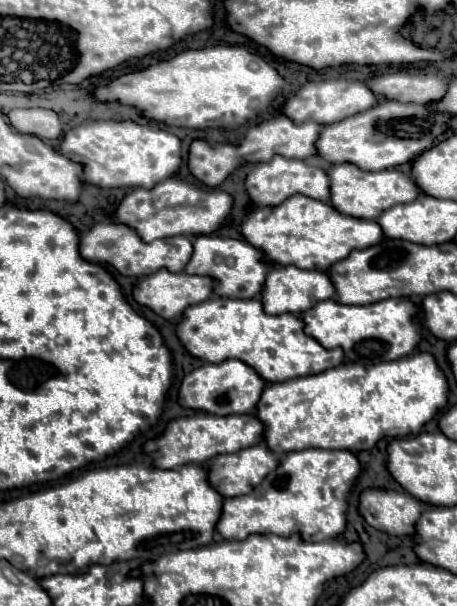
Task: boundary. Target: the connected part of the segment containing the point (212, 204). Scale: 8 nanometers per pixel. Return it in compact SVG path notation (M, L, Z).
M170 177L158 183L154 189L134 189L130 191L122 203L114 209L112 219L126 223L138 231L142 241L150 243L160 237L174 235L206 235L218 231L224 223L228 223L232 213L232 197L222 189L194 187L182 179Z

